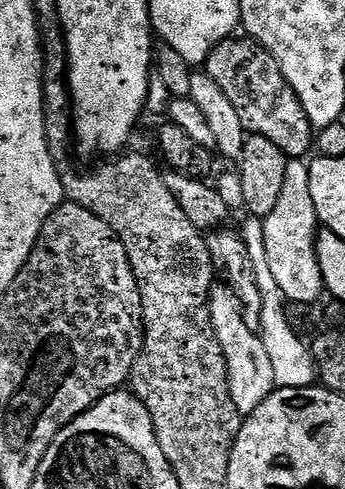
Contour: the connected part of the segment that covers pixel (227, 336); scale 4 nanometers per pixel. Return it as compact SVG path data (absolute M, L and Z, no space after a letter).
M223 282L217 283L212 289L212 298L208 301L208 305L212 315L214 334L222 346L222 354L226 358L228 381L230 382L230 398L234 398L234 406L238 406L241 417L248 416L254 410L258 410L258 406L262 406L262 402L266 402L268 395L276 388L273 363L270 362L269 355L266 354L266 349L260 339L260 333L250 330L250 326L246 326L246 318L242 318L242 310L234 290L230 290L227 284Z

